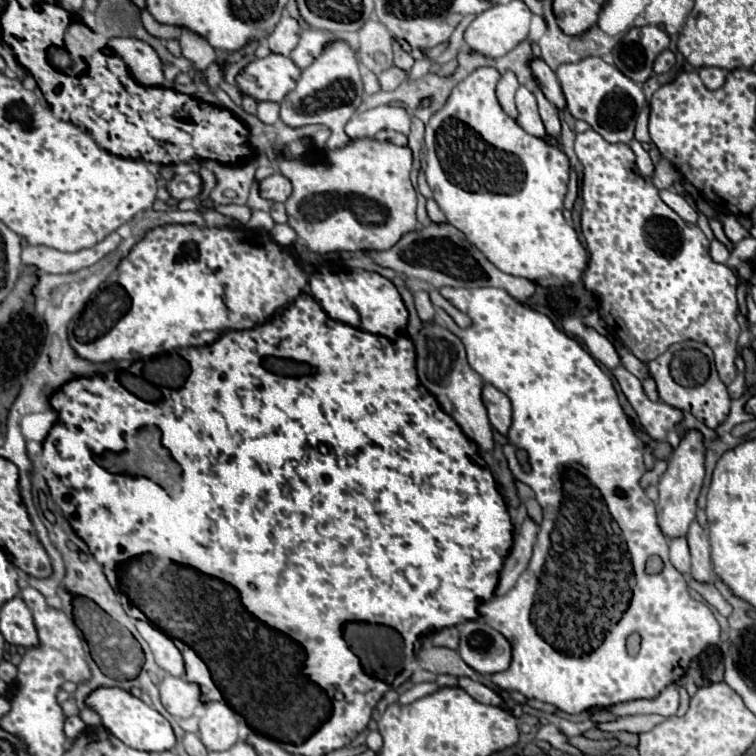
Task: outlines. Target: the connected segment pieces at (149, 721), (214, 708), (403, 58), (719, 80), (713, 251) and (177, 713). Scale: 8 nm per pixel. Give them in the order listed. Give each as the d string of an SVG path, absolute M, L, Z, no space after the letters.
M96 689L90 697L88 697L88 707L92 707L94 711L100 713L104 727L116 735L122 743L126 743L132 749L138 751L170 751L176 745L176 735L170 727L170 723L152 707L148 707L144 701L140 701L138 697L130 695L128 691L122 689Z
M218 701L204 703L204 715L200 717L200 739L210 751L230 749L238 741L236 713Z
M394 41L392 45L394 45L394 65L400 67L400 69L404 69L404 71L410 71L412 65L414 65L414 59L410 57L410 53L406 53L406 51L400 47L398 41Z
M702 67L698 69L698 75L710 91L716 91L726 83L726 71L718 67Z
M714 239L712 245L710 245L710 255L712 255L714 261L718 261L718 263L726 263L726 259L730 257L730 251L728 251L728 247L726 247L724 243L720 243L718 239Z
M166 675L160 683L160 699L174 717L192 717L200 703L200 689L192 681Z

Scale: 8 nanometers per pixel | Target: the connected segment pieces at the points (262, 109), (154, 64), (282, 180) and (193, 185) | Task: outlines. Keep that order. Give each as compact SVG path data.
M264 101L264 103L260 103L258 105L258 119L262 121L262 123L266 123L266 125L274 125L280 117L278 117L278 113L280 113L280 107L278 107L278 103L268 103L268 101Z
M110 39L110 47L126 63L132 77L146 87L160 87L164 83L162 63L158 53L140 39Z
M274 173L274 175L270 175L268 179L264 179L260 183L260 195L264 199L284 203L290 197L290 193L292 193L290 179L286 179L282 173Z
M190 171L188 175L176 175L172 181L168 181L168 191L176 201L182 199L196 199L202 191L202 179L198 173Z

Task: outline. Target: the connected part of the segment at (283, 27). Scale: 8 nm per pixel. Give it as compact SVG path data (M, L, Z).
M288 13L282 15L276 29L266 37L270 51L280 55L290 55L290 51L298 45L298 39L300 39L300 25Z

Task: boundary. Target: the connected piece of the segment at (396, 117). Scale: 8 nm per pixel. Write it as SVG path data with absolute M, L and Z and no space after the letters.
M394 105L374 107L364 113L356 113L344 127L350 139L374 137L382 129L392 129L392 131L408 135L410 133L410 113Z

